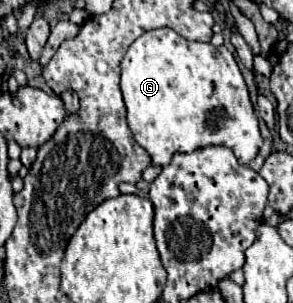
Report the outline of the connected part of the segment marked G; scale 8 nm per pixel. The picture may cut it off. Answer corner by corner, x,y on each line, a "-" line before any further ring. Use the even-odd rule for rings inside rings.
169,27
145,31
131,43
121,61
121,93
127,107
129,129
135,141
151,155
153,165
163,167
175,153
191,153
209,145
223,145
235,153
237,161
249,165
263,143
247,85
235,57
225,45
213,47
211,43
187,41

